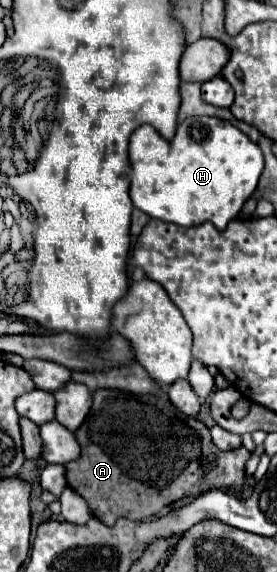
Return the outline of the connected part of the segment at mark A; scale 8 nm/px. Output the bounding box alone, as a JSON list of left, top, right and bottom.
[65,390,251,526]

